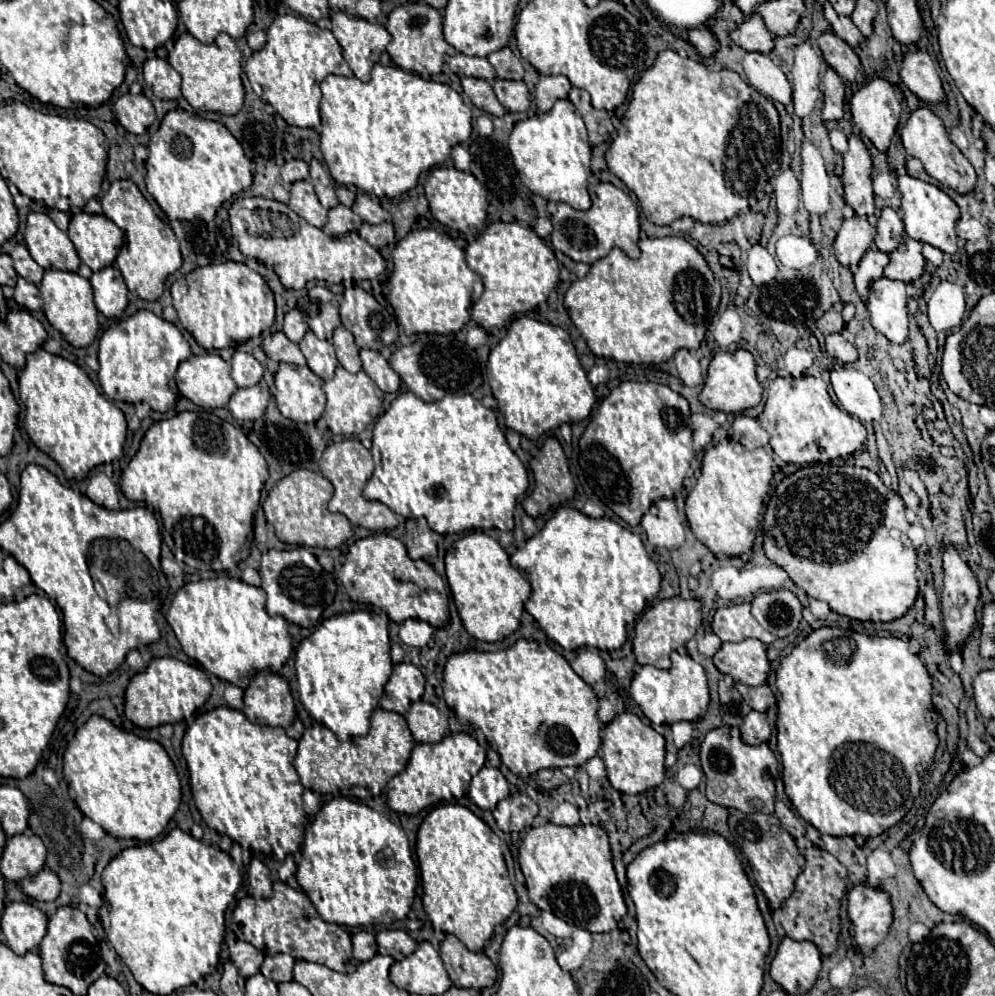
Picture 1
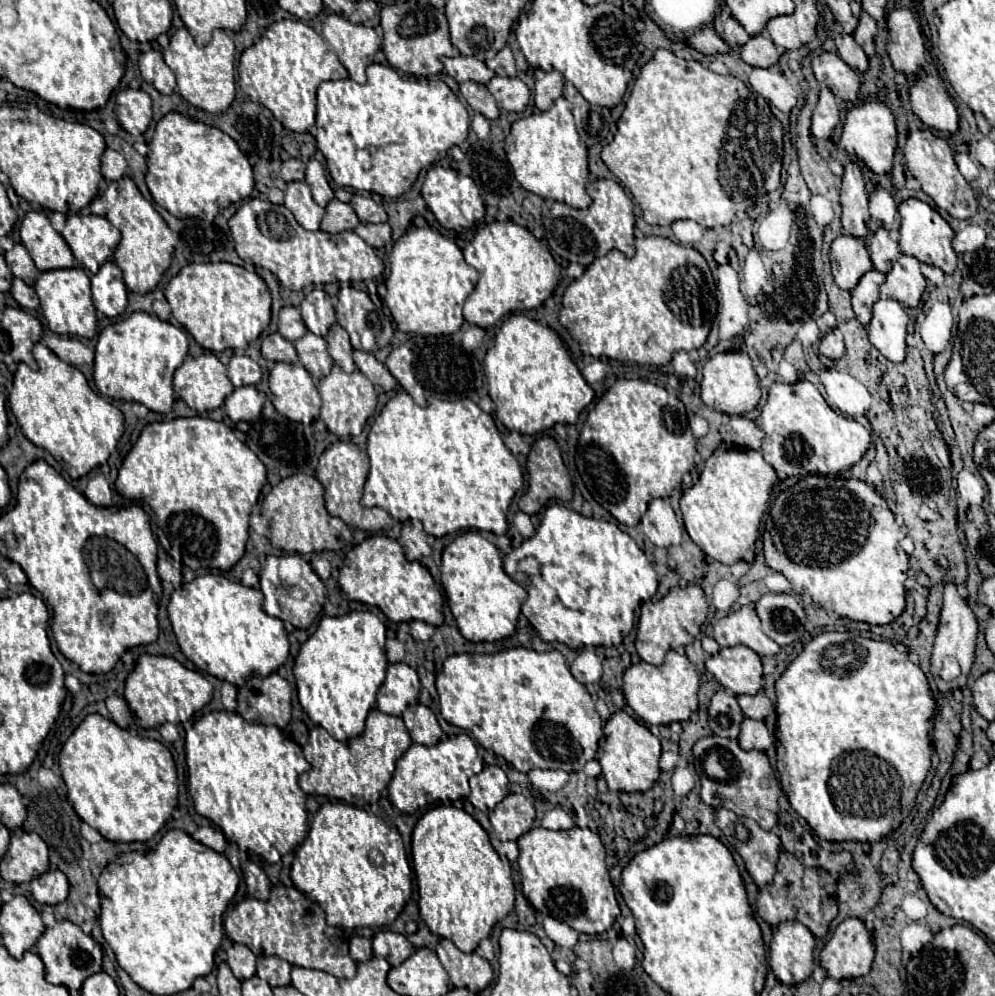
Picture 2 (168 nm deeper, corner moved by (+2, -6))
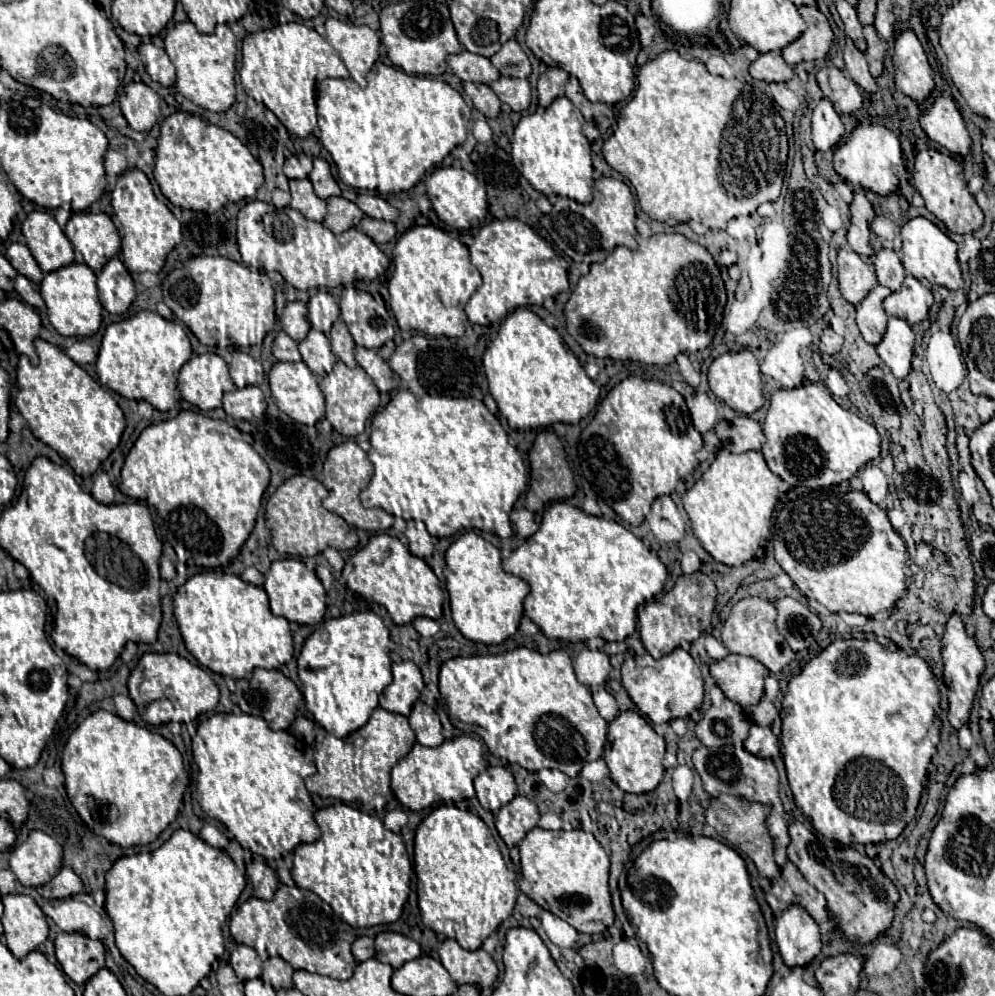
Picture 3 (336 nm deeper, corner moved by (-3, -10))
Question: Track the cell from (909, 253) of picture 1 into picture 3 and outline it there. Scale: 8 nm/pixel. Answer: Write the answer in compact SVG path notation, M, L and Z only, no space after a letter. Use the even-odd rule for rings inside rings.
M908 274L902 288L884 298L884 310L886 314L900 316L910 324L918 324L928 316L932 302L934 296L930 288Z

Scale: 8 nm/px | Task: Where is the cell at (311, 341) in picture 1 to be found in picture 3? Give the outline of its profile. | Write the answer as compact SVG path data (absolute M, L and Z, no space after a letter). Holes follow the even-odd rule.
M310 330L308 336L298 344L302 360L316 376L326 376L336 364L336 356L330 350L330 342L322 332Z

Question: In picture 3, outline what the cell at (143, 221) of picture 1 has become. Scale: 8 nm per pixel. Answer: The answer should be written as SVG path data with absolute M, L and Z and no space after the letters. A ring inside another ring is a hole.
M128 170L116 180L116 188L112 190L112 208L114 216L120 222L120 236L122 236L122 260L130 274L138 272L154 272L158 274L166 262L166 256L174 250L176 244L182 240L180 222L162 204L146 178L140 170Z

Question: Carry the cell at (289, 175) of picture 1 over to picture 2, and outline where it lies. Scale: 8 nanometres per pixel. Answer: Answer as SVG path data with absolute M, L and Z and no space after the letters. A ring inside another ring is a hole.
M289 158L281 164L281 178L285 182L293 182L293 180L303 180L305 178L305 164L297 158Z

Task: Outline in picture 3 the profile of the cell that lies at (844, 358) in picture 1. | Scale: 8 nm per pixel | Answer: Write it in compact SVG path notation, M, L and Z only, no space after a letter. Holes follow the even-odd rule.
M826 328L826 330L822 332L822 336L820 336L820 352L822 352L822 354L834 356L834 354L840 352L842 344L844 344L844 338L838 336L832 328Z

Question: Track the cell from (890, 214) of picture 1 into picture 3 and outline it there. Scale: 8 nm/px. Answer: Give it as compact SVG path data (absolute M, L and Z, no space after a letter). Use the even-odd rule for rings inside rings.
M882 248L880 252L876 252L874 270L878 276L878 284L890 288L892 292L898 290L898 286L902 286L902 278L906 278L906 270L898 254L890 248Z

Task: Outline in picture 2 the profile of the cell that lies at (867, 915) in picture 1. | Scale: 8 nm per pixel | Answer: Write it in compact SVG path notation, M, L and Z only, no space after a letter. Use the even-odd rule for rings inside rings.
M845 918L821 950L821 966L833 980L865 976L875 954L873 936L859 918Z

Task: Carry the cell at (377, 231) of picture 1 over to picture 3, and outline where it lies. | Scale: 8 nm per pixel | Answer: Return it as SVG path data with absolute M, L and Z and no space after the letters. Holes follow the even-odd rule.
M364 216L360 226L358 226L366 236L370 236L376 244L386 244L390 240L396 238L396 228L392 222L382 222L382 220L374 220Z

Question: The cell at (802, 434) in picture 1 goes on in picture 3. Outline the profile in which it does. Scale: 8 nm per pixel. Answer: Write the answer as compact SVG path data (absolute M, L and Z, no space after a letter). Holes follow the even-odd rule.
M816 384L776 390L762 430L766 434L766 444L762 446L766 464L790 486L826 488L840 484L880 454L880 434L874 424L840 408L832 394Z

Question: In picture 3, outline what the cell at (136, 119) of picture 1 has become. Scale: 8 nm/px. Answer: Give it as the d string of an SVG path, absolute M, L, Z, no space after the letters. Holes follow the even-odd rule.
M132 82L120 94L120 108L128 124L138 132L148 132L160 116L160 98L144 82Z

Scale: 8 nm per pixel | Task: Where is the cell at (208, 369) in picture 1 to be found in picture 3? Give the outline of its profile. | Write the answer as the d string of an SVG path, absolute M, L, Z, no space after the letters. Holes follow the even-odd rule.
M198 354L192 356L186 366L182 366L180 376L178 376L178 390L184 400L188 400L192 406L198 406L202 412L214 410L222 406L222 396L230 390L236 390L230 374L228 374L228 364L216 356L216 354Z

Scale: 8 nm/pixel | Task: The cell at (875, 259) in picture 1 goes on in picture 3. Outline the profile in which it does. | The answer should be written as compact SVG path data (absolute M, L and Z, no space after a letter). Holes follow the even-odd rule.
M876 286L870 290L870 294L856 306L856 322L858 328L864 336L866 342L870 344L878 344L882 340L882 334L886 330L886 310L882 308L882 300L886 298L886 294L890 294L890 290L886 286Z

